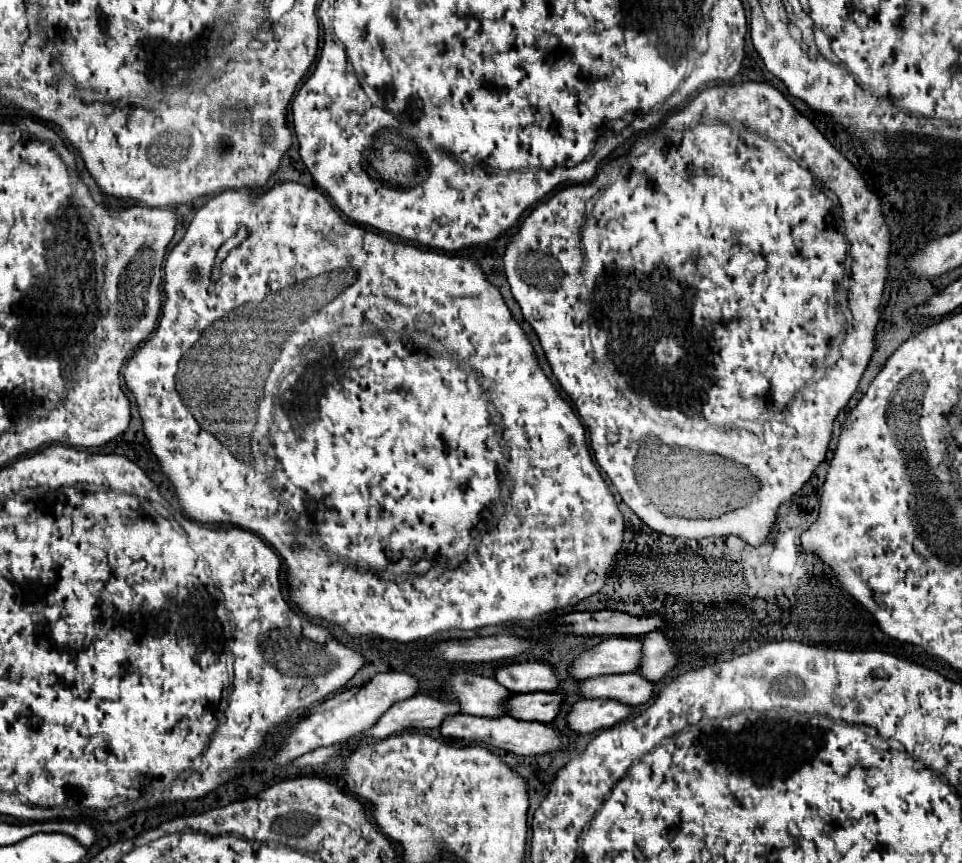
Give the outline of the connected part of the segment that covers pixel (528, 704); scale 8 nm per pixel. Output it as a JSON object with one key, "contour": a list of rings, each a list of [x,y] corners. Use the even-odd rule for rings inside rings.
{"contour":[[[519,692],[505,702],[509,716],[531,722],[551,722],[559,714],[563,696],[555,692]]]}

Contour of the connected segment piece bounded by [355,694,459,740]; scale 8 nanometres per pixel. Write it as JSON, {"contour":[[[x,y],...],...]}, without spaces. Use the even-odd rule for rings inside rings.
{"contour":[[[417,694],[409,700],[401,700],[401,704],[393,704],[373,728],[361,732],[355,740],[365,738],[387,738],[395,732],[409,730],[409,728],[437,728],[441,720],[449,714],[457,714],[459,706],[451,702],[439,702],[429,694]]]}

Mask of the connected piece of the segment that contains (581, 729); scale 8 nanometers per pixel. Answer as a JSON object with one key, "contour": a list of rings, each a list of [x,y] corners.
{"contour":[[[581,700],[567,712],[567,728],[573,734],[591,734],[601,728],[611,728],[613,724],[625,720],[631,708],[615,700]]]}

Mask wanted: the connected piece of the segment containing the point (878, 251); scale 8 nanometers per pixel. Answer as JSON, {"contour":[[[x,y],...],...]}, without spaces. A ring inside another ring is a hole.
{"contour":[[[743,82],[743,84],[735,84],[735,86],[715,86],[715,88],[709,88],[709,90],[703,90],[703,92],[701,92],[701,94],[699,94],[699,96],[696,96],[696,97],[694,97],[694,98],[693,98],[693,99],[691,99],[691,100],[690,100],[690,101],[689,101],[689,102],[688,102],[688,103],[687,103],[687,104],[686,104],[686,105],[685,105],[685,106],[684,106],[684,107],[683,107],[683,108],[682,108],[682,109],[680,109],[680,110],[678,110],[678,111],[675,111],[675,112],[674,112],[674,113],[673,113],[673,116],[669,116],[669,118],[665,118],[665,120],[664,120],[664,122],[663,122],[663,124],[661,124],[661,126],[660,126],[660,127],[659,127],[659,128],[657,128],[657,129],[656,129],[656,128],[655,128],[655,129],[654,129],[654,131],[653,131],[653,132],[651,132],[651,133],[650,133],[650,132],[647,132],[647,133],[644,133],[644,134],[641,134],[641,135],[639,135],[639,137],[638,137],[638,138],[637,138],[637,139],[636,139],[636,140],[635,140],[635,141],[634,141],[634,140],[633,140],[633,142],[632,142],[632,143],[631,143],[631,145],[630,145],[630,147],[629,147],[629,148],[628,148],[628,150],[626,150],[626,151],[627,151],[627,152],[626,152],[626,153],[624,153],[624,154],[622,154],[622,155],[620,155],[620,156],[618,156],[618,157],[616,157],[616,158],[614,158],[614,159],[611,159],[611,160],[609,160],[609,161],[607,161],[607,162],[606,162],[606,163],[605,163],[605,164],[604,164],[604,165],[603,165],[603,167],[602,167],[602,166],[601,166],[601,168],[600,168],[600,169],[599,169],[599,171],[598,171],[598,173],[597,173],[597,174],[596,174],[596,176],[597,176],[597,177],[594,177],[594,178],[593,178],[593,179],[592,179],[592,180],[591,180],[591,182],[585,182],[585,184],[571,184],[571,186],[569,186],[569,185],[570,185],[570,184],[568,184],[568,185],[566,185],[566,186],[565,186],[565,188],[561,188],[561,190],[559,190],[559,192],[555,192],[555,194],[553,194],[553,196],[551,196],[551,198],[549,198],[549,200],[545,200],[545,202],[541,202],[541,204],[543,204],[543,206],[537,206],[537,208],[535,208],[535,210],[533,210],[533,212],[531,212],[531,214],[529,214],[529,216],[527,216],[527,220],[523,220],[523,224],[521,224],[521,228],[519,228],[519,232],[517,232],[517,234],[515,234],[515,236],[513,236],[513,240],[511,240],[511,242],[509,242],[509,246],[507,246],[507,250],[505,250],[505,274],[507,274],[507,280],[509,280],[509,284],[511,284],[511,292],[513,292],[513,298],[515,298],[515,300],[517,300],[517,304],[519,304],[519,306],[521,306],[521,310],[523,310],[523,316],[525,316],[525,320],[527,320],[527,322],[529,322],[529,324],[531,324],[531,326],[533,326],[533,330],[535,330],[535,332],[537,332],[537,336],[541,336],[541,346],[543,346],[543,352],[545,352],[545,356],[547,356],[547,360],[549,360],[549,366],[551,366],[551,370],[553,370],[553,374],[555,374],[555,378],[557,378],[557,380],[559,380],[559,384],[561,384],[561,388],[563,388],[563,390],[565,390],[565,388],[567,388],[567,390],[565,390],[565,394],[567,394],[567,396],[569,396],[569,398],[571,398],[571,402],[573,402],[573,406],[575,406],[575,410],[577,410],[577,414],[579,414],[579,418],[581,418],[581,420],[583,420],[583,426],[587,426],[587,430],[589,430],[589,440],[591,440],[591,448],[593,448],[593,452],[595,452],[595,460],[597,460],[597,464],[599,464],[599,466],[601,466],[601,470],[603,470],[603,472],[605,472],[605,474],[607,474],[607,478],[609,478],[609,480],[611,480],[611,482],[613,482],[613,486],[615,486],[615,490],[617,490],[617,492],[619,492],[619,496],[621,496],[621,498],[623,498],[623,502],[625,502],[625,504],[627,504],[627,506],[629,506],[629,508],[631,508],[631,510],[633,510],[633,512],[635,512],[635,514],[637,514],[637,516],[639,516],[639,518],[641,518],[641,520],[643,520],[643,522],[645,522],[645,524],[647,524],[647,526],[649,526],[649,528],[653,528],[653,530],[657,530],[657,532],[661,532],[661,534],[667,534],[667,536],[683,536],[683,538],[695,538],[695,540],[701,540],[701,538],[709,538],[709,536],[727,536],[727,534],[733,534],[733,536],[739,536],[739,538],[743,538],[743,540],[745,540],[745,542],[749,542],[749,544],[753,544],[753,546],[759,546],[759,544],[763,544],[763,542],[765,542],[765,540],[767,540],[767,538],[771,538],[771,536],[773,536],[773,526],[775,526],[775,516],[777,516],[777,508],[779,508],[779,504],[781,504],[781,502],[785,502],[785,500],[789,500],[789,498],[791,498],[791,496],[793,496],[793,494],[795,494],[795,492],[799,492],[799,490],[801,490],[801,486],[803,486],[803,484],[805,484],[805,482],[807,482],[807,480],[809,480],[809,478],[811,478],[811,474],[813,474],[813,470],[815,470],[815,468],[817,468],[817,466],[819,466],[819,464],[821,464],[821,462],[823,462],[823,460],[825,460],[825,452],[827,452],[827,446],[829,446],[829,440],[831,440],[831,432],[833,432],[833,422],[835,422],[835,418],[837,418],[837,414],[839,414],[839,412],[841,412],[841,408],[843,408],[843,406],[845,406],[845,404],[847,404],[847,402],[849,402],[849,398],[851,398],[851,396],[853,396],[853,392],[855,392],[855,390],[857,390],[857,384],[859,384],[859,380],[861,380],[861,376],[863,376],[863,372],[865,372],[865,368],[867,368],[867,364],[869,364],[869,360],[871,360],[871,354],[873,354],[873,350],[875,350],[875,340],[873,340],[873,336],[875,336],[875,326],[877,326],[877,320],[879,320],[879,302],[881,302],[881,294],[883,294],[883,286],[885,286],[885,276],[887,276],[887,260],[889,260],[889,230],[887,230],[887,224],[885,224],[885,220],[883,220],[883,214],[881,214],[881,204],[879,204],[879,200],[877,200],[877,196],[875,196],[875,194],[871,194],[871,190],[869,190],[869,188],[867,188],[867,184],[865,184],[865,180],[863,180],[863,178],[861,178],[861,174],[859,174],[859,172],[857,172],[857,170],[855,170],[855,168],[853,168],[853,164],[851,164],[851,162],[847,162],[847,160],[845,160],[845,158],[843,158],[843,156],[841,156],[841,154],[839,154],[839,152],[837,152],[837,150],[835,150],[835,148],[833,148],[833,146],[831,146],[831,144],[829,144],[829,142],[827,142],[827,140],[825,140],[825,136],[823,136],[823,134],[821,134],[821,132],[819,132],[819,130],[817,130],[817,128],[815,128],[815,126],[813,126],[813,122],[809,122],[809,120],[807,120],[807,118],[805,118],[805,116],[803,116],[803,114],[799,114],[799,110],[795,110],[795,108],[793,108],[793,106],[791,106],[791,104],[789,104],[789,102],[787,102],[787,100],[785,100],[785,96],[783,96],[783,94],[781,94],[781,92],[779,92],[779,90],[777,90],[777,88],[773,88],[773,86],[772,86],[772,85],[770,85],[770,84],[768,84],[768,83],[766,83],[766,82]],[[582,228],[583,228],[583,246],[585,246],[585,260],[587,260],[587,261],[586,261],[586,262],[585,262],[585,266],[583,266],[583,248],[582,248],[582,243],[581,243],[581,240],[579,240],[579,234],[581,234],[581,231],[582,231]],[[581,266],[583,266],[583,268],[586,268],[586,272],[589,272],[589,274],[587,274],[587,276],[585,276],[585,282],[584,282],[584,275],[583,275],[583,272],[585,272],[585,270],[582,270],[582,267],[581,267]],[[584,283],[585,283],[585,286],[587,286],[587,292],[589,292],[589,294],[585,294],[585,298],[583,298],[583,304],[582,304],[582,301],[581,301],[581,300],[580,300],[580,295],[581,295],[581,292],[582,292],[582,289],[581,289],[581,287],[584,287]],[[851,284],[855,284],[855,294],[853,294],[853,296],[851,296],[851,298],[849,298],[849,307],[848,307],[848,300],[847,300],[847,289],[848,289],[848,288],[850,288],[850,287],[851,287]],[[821,370],[822,370],[822,371],[823,371],[823,372],[824,372],[824,371],[825,371],[825,374],[823,374],[823,376],[821,376],[821,378],[819,378],[819,380],[817,380],[817,374],[819,374],[819,372],[821,372]],[[769,408],[771,408],[771,412],[773,412],[773,418],[771,418],[771,420],[767,420],[767,422],[765,422],[765,424],[763,424],[763,430],[761,430],[761,434],[753,434],[753,432],[749,432],[749,430],[745,430],[745,428],[737,428],[737,424],[739,424],[739,422],[741,422],[741,420],[757,420],[757,418],[759,418],[759,416],[761,416],[761,414],[763,414],[763,412],[765,412],[765,410],[769,410]],[[695,432],[699,432],[699,434],[701,434],[701,432],[711,432],[711,440],[709,440],[709,442],[693,442],[693,434],[695,434]]]}

